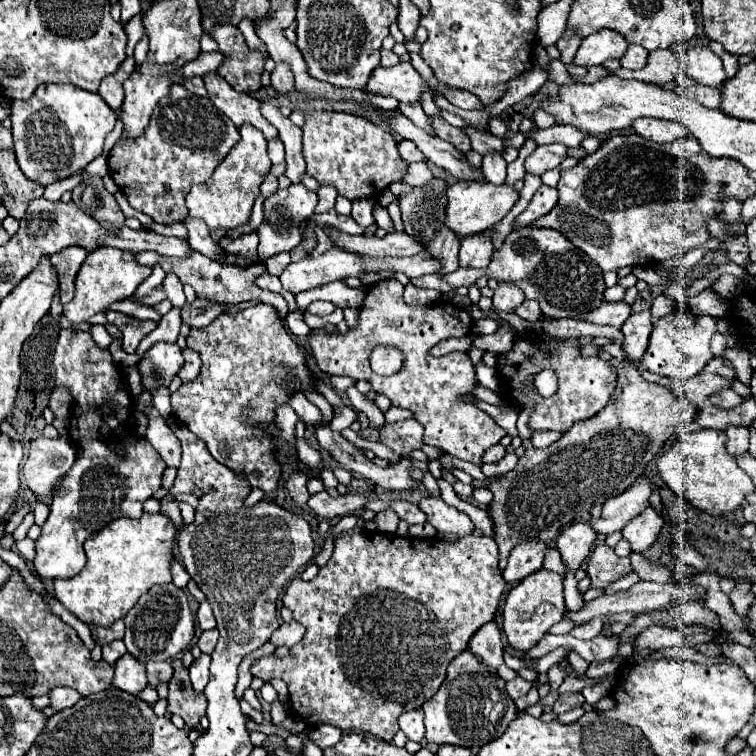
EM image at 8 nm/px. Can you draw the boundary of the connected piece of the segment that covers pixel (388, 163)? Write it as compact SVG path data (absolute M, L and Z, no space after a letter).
M312 111L304 113L304 127L302 127L302 143L304 143L304 159L308 165L308 175L320 181L320 185L336 187L338 195L354 201L354 199L376 199L382 195L384 189L390 187L394 181L402 181L408 169L408 163L398 153L398 141L390 131L372 123L366 117L338 113L338 111Z

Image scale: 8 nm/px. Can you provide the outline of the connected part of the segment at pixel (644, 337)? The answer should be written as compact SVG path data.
M644 309L640 313L632 313L626 323L622 325L622 333L624 333L624 349L628 353L630 359L642 359L642 355L646 353L648 347L648 339L652 333L652 323L654 317L650 313L650 309Z

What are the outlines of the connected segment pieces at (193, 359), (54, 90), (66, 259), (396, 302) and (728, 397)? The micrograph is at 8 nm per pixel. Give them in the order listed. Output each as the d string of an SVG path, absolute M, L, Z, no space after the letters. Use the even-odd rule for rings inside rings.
M184 349L184 367L180 369L180 373L178 373L178 377L182 379L182 383L188 383L188 381L194 381L194 379L198 379L198 375L200 375L200 357L198 357L198 353L196 351L192 351L192 349Z
M47 84L36 89L28 101L12 101L14 153L20 169L32 181L50 185L82 171L102 153L106 135L116 125L116 113L98 93L70 84Z
M68 247L56 255L50 255L52 265L58 273L58 285L60 285L60 299L62 303L68 303L74 297L74 277L84 263L88 251L80 247Z
M384 279L368 289L368 297L360 309L360 323L346 335L312 331L310 347L316 357L316 365L328 375L348 375L352 379L364 379L372 383L376 393L386 395L392 405L410 409L414 417L424 425L424 443L444 449L448 455L482 465L482 455L488 447L496 445L506 431L482 409L460 395L470 395L476 381L474 365L468 353L454 351L446 357L432 357L430 349L442 339L464 337L470 333L470 315L458 315L452 303L436 303L428 307L412 307L402 299L404 285L396 279ZM376 345L396 347L404 355L402 369L390 377L378 375L370 369L370 353Z
M724 387L724 391L718 391L716 395L710 395L708 401L710 401L712 405L716 405L716 407L732 409L732 407L736 407L736 405L742 401L742 397L740 397L738 393L734 393L730 387Z

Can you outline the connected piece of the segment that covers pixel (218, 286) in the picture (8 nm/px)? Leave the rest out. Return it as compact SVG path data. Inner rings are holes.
M142 251L142 253L136 253L134 255L136 261L140 265L148 265L148 267L154 267L154 265L160 265L166 273L174 273L182 283L188 283L194 287L196 295L200 299L206 299L208 303L212 305L220 305L220 303L240 303L240 301L262 301L262 303L268 303L272 307L276 307L284 317L288 315L288 307L286 307L286 301L280 293L272 293L272 291L262 291L260 287L254 285L256 277L264 273L264 265L262 263L254 263L250 267L236 267L236 265L220 265L208 257L204 257L202 253L198 251L192 251L186 259L176 259L176 257L166 257L166 255L156 255L154 251Z

